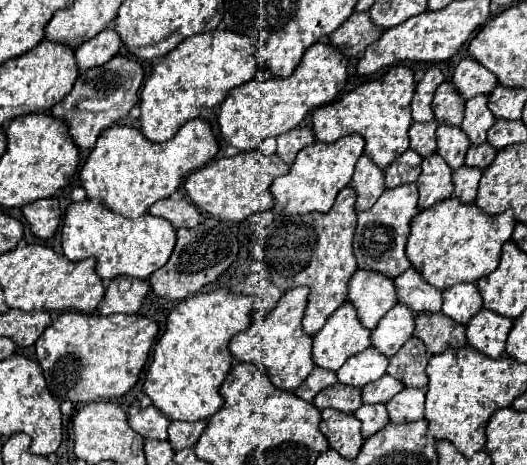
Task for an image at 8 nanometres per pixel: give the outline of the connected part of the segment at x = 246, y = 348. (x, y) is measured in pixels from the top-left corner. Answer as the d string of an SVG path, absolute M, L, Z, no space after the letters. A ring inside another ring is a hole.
M292 288L282 294L276 308L260 322L252 322L244 332L230 340L230 352L240 362L254 362L268 372L274 386L282 390L296 390L304 378L314 370L312 336L302 330L302 314L306 312L310 290Z

